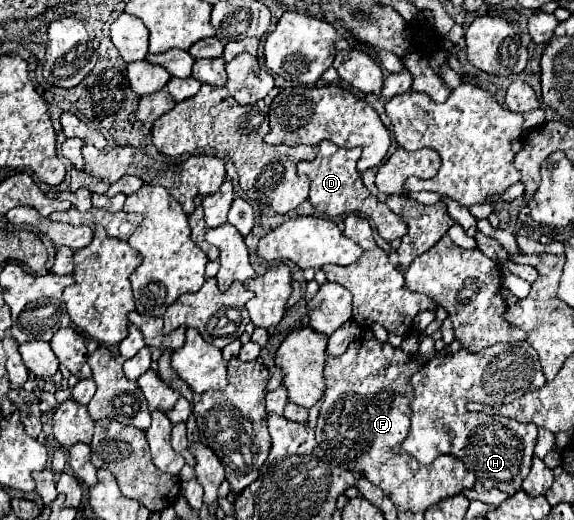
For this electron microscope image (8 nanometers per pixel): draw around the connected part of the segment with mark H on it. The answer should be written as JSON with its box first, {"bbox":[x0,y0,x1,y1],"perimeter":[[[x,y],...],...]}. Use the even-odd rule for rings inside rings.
{"bbox":[401,342,545,494],"perimeter":[[[527,342],[495,344],[481,352],[459,350],[445,358],[437,356],[411,376],[415,390],[411,402],[413,416],[401,448],[421,464],[431,464],[439,454],[453,454],[465,462],[467,470],[473,472],[487,490],[499,488],[515,494],[521,490],[521,482],[531,468],[537,426],[505,416],[469,412],[467,402],[511,402],[525,392],[541,388],[545,382],[539,356]]]}

